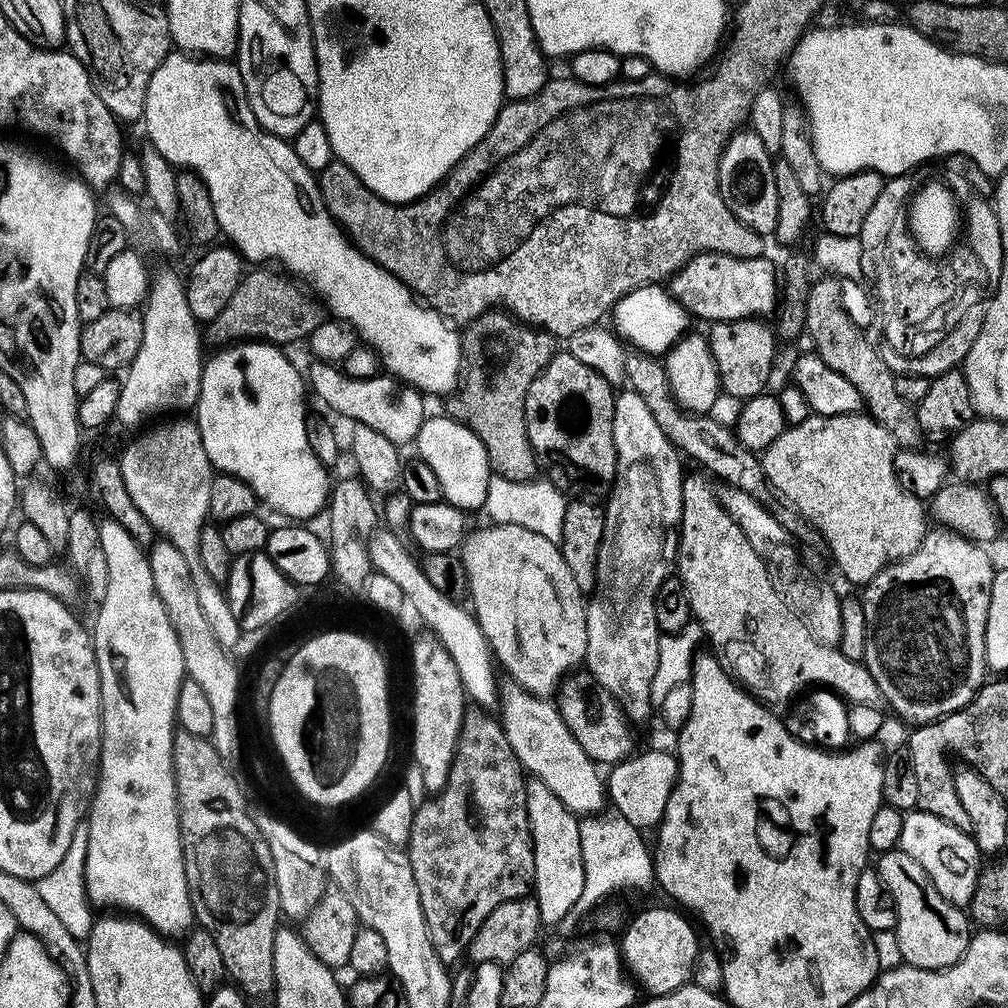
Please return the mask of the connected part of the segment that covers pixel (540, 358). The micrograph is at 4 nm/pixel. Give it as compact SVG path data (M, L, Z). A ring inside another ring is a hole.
M503 310L486 311L478 318L474 318L470 321L463 329L462 347L464 349L464 363L462 365L462 379L456 391L447 397L446 403L448 403L448 408L446 408L446 412L452 419L457 420L459 424L467 424L470 431L481 439L482 445L486 448L486 455L489 459L491 471L504 479L510 479L516 483L526 483L537 479L538 465L536 462L536 455L530 446L530 438L526 434L526 394L528 393L529 386L536 381L541 370L543 370L545 366L552 361L552 357L556 355L558 351L558 345L556 344L558 344L557 337L552 336L548 332L544 332L540 328L534 328L530 324L525 324L523 320L517 320L512 313Z

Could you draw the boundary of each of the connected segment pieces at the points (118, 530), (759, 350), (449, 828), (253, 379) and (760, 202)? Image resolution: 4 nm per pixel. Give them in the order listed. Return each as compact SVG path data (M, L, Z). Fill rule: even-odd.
M107 518L99 521L100 526L100 549L106 554L106 566L110 569L110 583L106 589L106 598L95 609L96 625L91 625L90 635L92 645L96 648L96 661L98 662L98 674L100 675L100 774L96 782L96 795L92 797L92 803L86 813L88 829L90 830L90 842L86 846L86 890L88 899L93 905L105 904L105 909L119 910L124 914L131 914L139 918L145 924L149 924L155 932L159 932L165 938L180 938L193 927L194 917L192 914L192 903L188 893L188 883L184 873L184 851L180 841L180 819L178 818L178 806L176 805L176 783L172 773L172 738L178 731L176 723L176 703L178 702L178 690L180 684L186 678L184 670L184 659L182 650L176 642L176 631L154 590L154 578L150 578L150 566L145 549L122 526L117 520Z
M760 318L746 320L718 320L707 329L708 345L714 354L714 362L720 379L720 391L725 397L733 396L743 402L759 396L769 387L772 367L776 364L777 333L771 323Z
M477 706L469 707L465 711L464 721L460 727L460 737L456 743L456 753L450 766L450 774L446 778L446 786L439 792L438 798L433 799L436 800L433 804L425 802L420 807L417 807L412 829L410 830L410 838L406 845L406 855L414 874L414 886L418 886L418 902L422 902L422 914L426 918L426 926L432 939L434 954L438 954L438 958L446 966L453 966L452 964L458 963L463 956L465 959L474 934L478 934L482 922L486 922L486 918L490 918L490 914L495 908L502 906L502 902L525 899L534 888L532 882L534 878L534 846L532 845L532 835L530 834L530 822L526 814L526 794L528 793L526 773L506 738L503 723L497 717L495 720L490 715L492 714Z
M237 342L231 346L221 347L216 350L213 356L209 355L204 362L204 373L200 379L200 397L194 409L194 419L198 430L202 434L202 446L206 446L206 454L210 458L213 469L217 473L225 472L234 478L242 478L250 490L254 490L257 501L261 505L269 504L276 512L281 512L284 516L293 516L293 521L308 522L311 516L316 516L325 511L330 495L330 479L328 480L329 469L310 450L308 441L308 416L304 412L304 392L306 396L306 380L300 372L283 356L281 349L275 344L265 344L263 342Z
M738 130L728 139L718 170L720 193L730 210L750 230L768 238L778 226L778 185L774 182L774 157L751 130Z

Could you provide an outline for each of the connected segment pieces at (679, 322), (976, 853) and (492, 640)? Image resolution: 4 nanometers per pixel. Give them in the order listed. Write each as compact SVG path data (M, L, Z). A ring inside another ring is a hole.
M647 284L620 299L610 313L610 324L621 340L633 349L660 358L671 352L680 337L689 331L690 313L660 284ZM632 343L632 344L631 344Z
M923 810L905 812L898 848L899 851L910 854L910 858L914 858L914 862L918 862L918 866L930 874L934 890L938 890L946 902L957 906L971 905L982 871L982 853L965 829Z
M489 523L465 539L458 555L468 575L471 611L482 634L488 640L495 661L509 672L511 683L525 688L531 696L552 698L566 677L585 663L586 596L580 591L574 574L566 567L560 545L542 538L522 526Z

